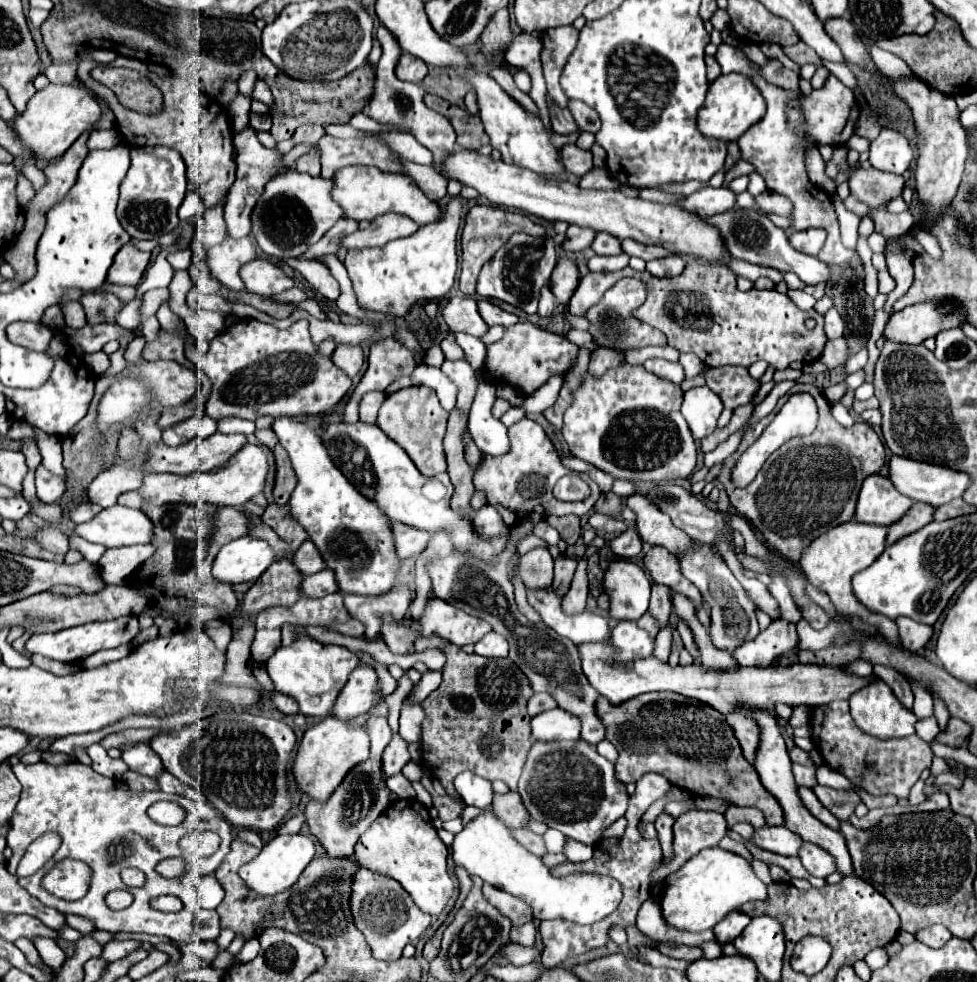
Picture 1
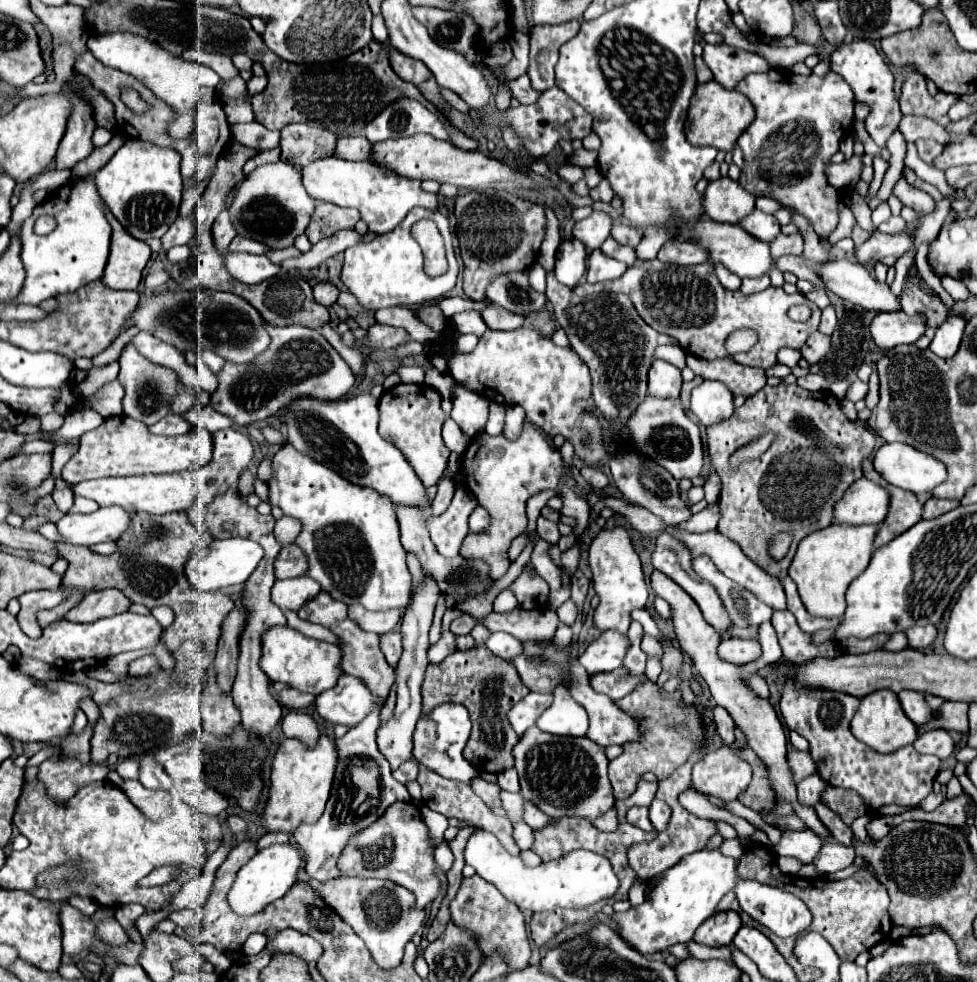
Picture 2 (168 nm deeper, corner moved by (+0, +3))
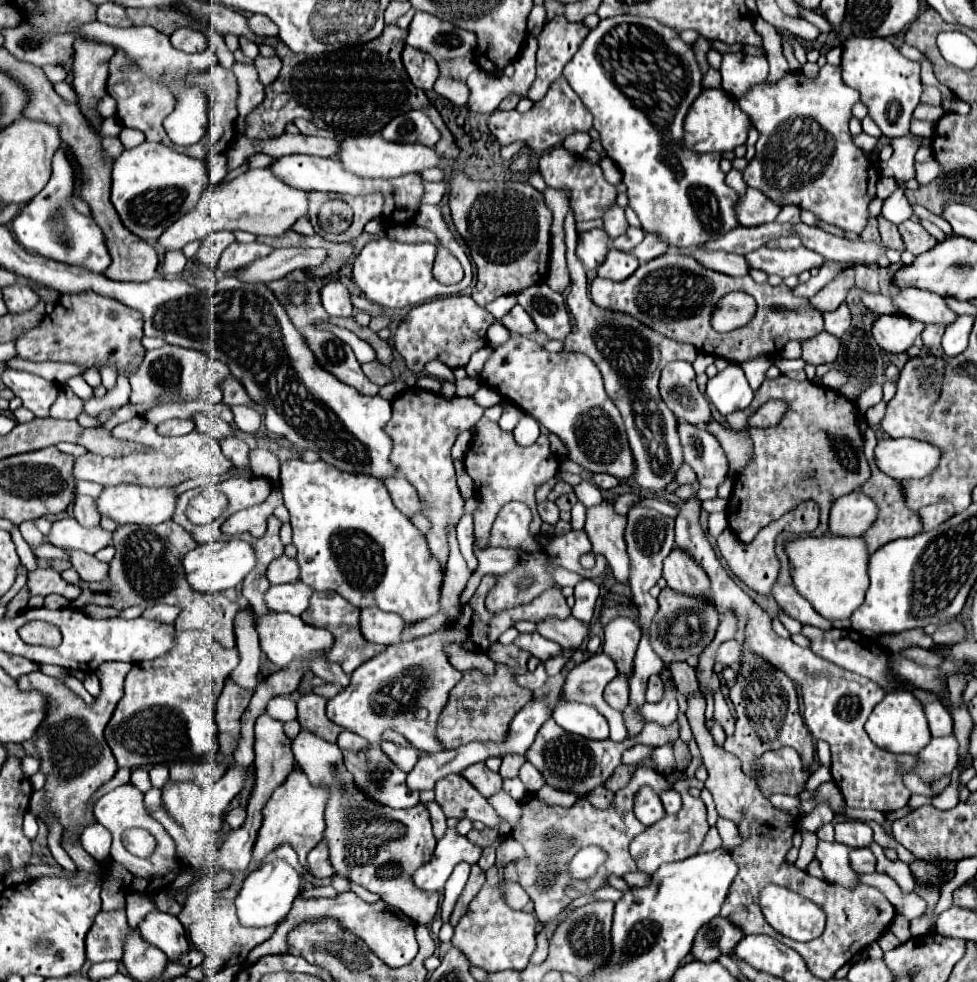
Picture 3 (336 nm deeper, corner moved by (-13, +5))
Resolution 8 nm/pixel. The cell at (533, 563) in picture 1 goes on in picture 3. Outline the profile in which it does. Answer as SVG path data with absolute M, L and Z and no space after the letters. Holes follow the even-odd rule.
M484 575L474 597L462 607L458 619L444 631L434 631L424 637L400 641L396 645L386 647L382 653L378 653L378 657L372 657L370 661L362 663L350 675L350 685L328 701L326 705L328 719L340 725L342 729L348 729L368 739L370 745L380 745L382 735L386 731L396 731L404 735L412 743L412 747L420 751L428 751L428 753L444 751L434 735L434 727L438 715L442 713L448 701L448 691L462 679L462 671L450 665L444 649L448 645L460 645L462 649L472 649L468 641L480 641L480 651L486 653L490 645L494 645L506 629L514 627L516 621L540 623L548 617L556 617L556 619L570 617L570 607L566 605L566 599L558 587L544 591L530 605L520 605L492 615L484 607L484 597L494 583L496 579L492 575ZM418 707L426 707L430 715L426 719L416 719Z

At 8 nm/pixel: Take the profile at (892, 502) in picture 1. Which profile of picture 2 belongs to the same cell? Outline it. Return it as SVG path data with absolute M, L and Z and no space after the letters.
M861 477L849 487L843 499L835 507L835 521L841 525L879 525L889 513L891 495L875 481Z

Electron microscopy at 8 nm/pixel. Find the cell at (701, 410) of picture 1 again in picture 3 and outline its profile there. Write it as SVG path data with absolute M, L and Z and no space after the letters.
M734 363L708 379L706 395L722 415L732 413L734 409L746 409L754 399L754 391L748 385L744 371Z

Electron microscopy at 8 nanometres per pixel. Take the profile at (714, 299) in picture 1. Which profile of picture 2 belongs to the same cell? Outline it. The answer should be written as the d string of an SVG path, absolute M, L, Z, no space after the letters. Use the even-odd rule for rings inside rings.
M657 259L653 261L637 261L633 267L625 271L623 277L609 281L609 283L581 283L573 287L573 293L579 297L591 295L593 291L623 291L631 297L637 313L645 319L645 323L659 333L665 333L679 341L679 345L701 359L717 359L725 357L725 341L727 337L737 329L753 329L759 339L757 343L745 351L735 353L733 359L741 365L761 367L769 369L777 363L777 353L783 347L801 349L809 335L817 331L819 327L819 315L821 309L811 303L805 295L795 293L787 295L783 287L767 287L761 293L745 295L741 291L729 291L725 289L711 263L693 265L693 267L681 267L681 265L665 265ZM805 303L813 309L813 315L807 323L795 323L789 319L787 311L793 305Z

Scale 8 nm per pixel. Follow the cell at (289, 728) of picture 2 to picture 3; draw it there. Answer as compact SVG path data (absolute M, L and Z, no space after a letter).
M308 731L296 735L292 741L292 753L312 785L326 785L326 789L330 789L324 813L324 841L330 849L334 875L346 877L348 881L378 893L388 905L398 907L414 923L428 925L436 915L440 897L438 893L414 887L412 883L412 873L430 861L436 847L428 809L422 803L410 809L390 809L370 801L370 797L358 793L354 777L350 777L350 771L344 765L340 747Z

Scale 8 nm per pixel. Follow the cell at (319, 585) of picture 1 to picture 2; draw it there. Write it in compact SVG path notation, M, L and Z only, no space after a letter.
M301 575L295 579L275 581L271 589L271 599L283 611L299 611L307 601L319 595L319 591L321 585L315 579L309 579L309 575Z

